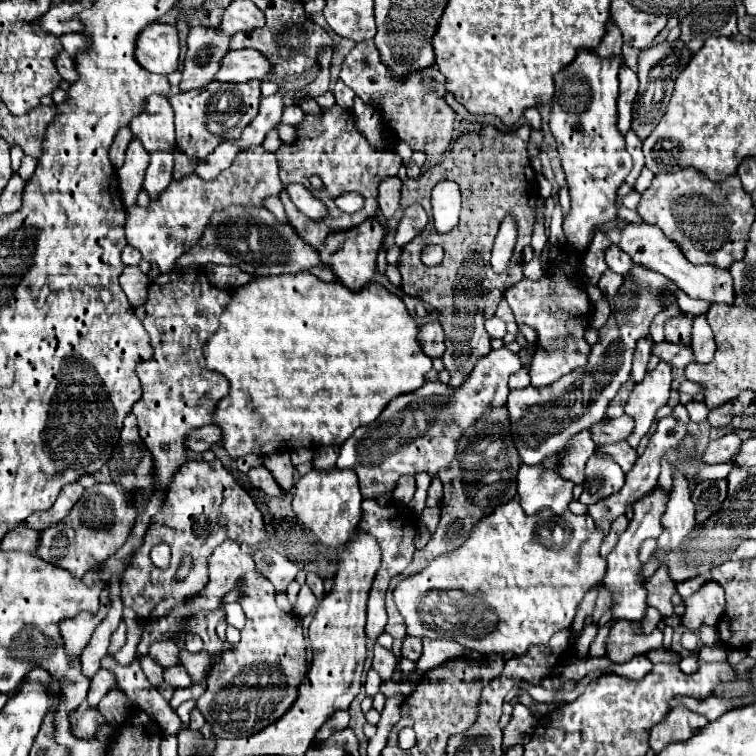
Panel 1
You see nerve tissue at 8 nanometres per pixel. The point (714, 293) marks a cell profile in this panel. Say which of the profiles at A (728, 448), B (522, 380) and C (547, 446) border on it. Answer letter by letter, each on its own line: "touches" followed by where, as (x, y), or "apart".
A: apart
B: apart
C: touches (673, 283)

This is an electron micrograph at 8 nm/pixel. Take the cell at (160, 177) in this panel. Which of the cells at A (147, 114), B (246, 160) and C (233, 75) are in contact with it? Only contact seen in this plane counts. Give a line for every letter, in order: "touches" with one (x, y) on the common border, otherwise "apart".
A: touches (161, 151)
B: touches (162, 192)
C: apart

